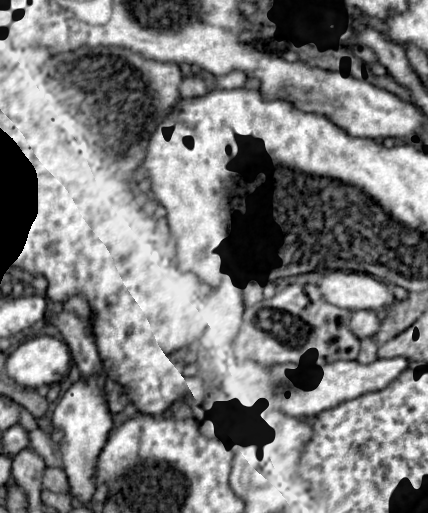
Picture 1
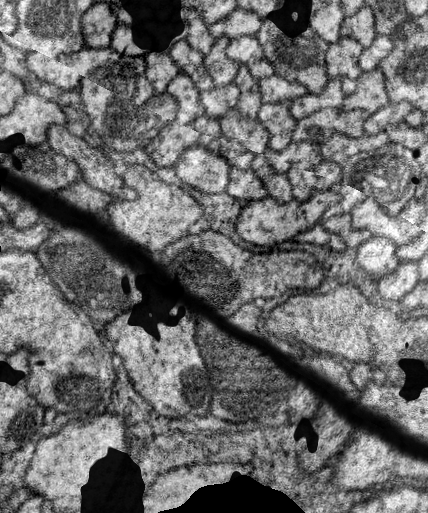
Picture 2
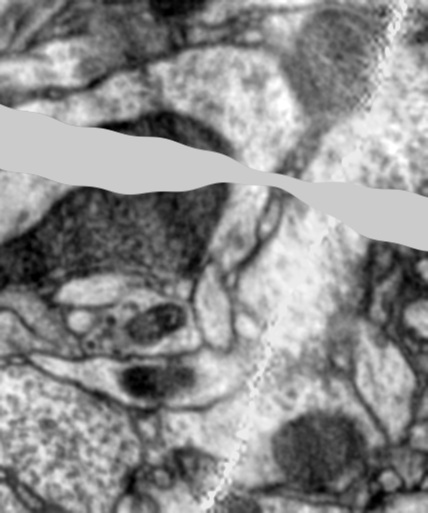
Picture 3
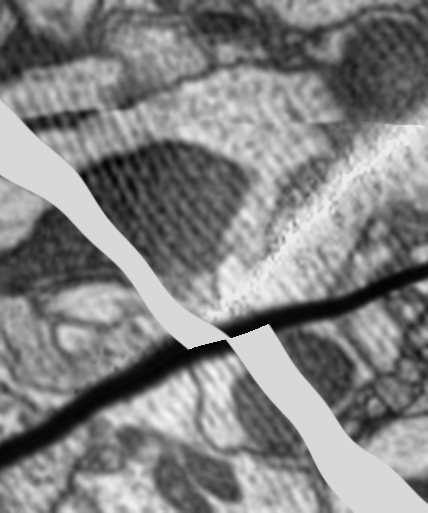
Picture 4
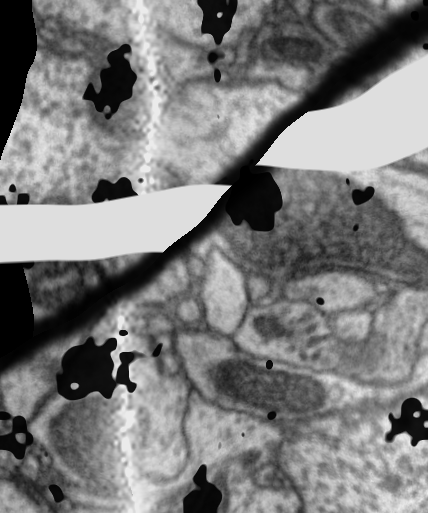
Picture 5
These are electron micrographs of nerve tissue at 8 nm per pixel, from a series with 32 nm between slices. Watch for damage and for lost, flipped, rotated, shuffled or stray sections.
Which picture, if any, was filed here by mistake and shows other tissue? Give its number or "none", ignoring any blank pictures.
2

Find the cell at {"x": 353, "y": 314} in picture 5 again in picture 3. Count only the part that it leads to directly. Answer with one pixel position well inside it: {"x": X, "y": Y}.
{"x": 77, "y": 321}

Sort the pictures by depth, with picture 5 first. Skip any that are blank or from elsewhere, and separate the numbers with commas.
5, 4, 3, 1

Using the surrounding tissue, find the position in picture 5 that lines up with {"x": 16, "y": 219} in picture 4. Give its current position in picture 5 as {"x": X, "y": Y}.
{"x": 423, "y": 220}

